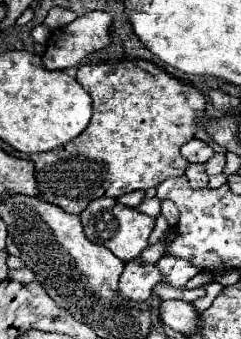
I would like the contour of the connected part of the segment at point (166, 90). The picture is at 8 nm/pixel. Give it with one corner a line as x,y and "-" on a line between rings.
84,64
78,68
76,80
92,98
92,120
88,128
74,140
66,142
66,146
54,148
50,152
32,154
30,160
36,166
36,180
50,204
60,206
70,214
80,214
86,206
102,196
120,198
122,194
134,190
148,190
158,186
170,176
182,176
186,168
186,160
180,154
180,146
194,138
196,124
204,116
204,96
190,84
184,84
172,78
166,72
150,74
138,68
136,64
120,64
120,66
96,66

